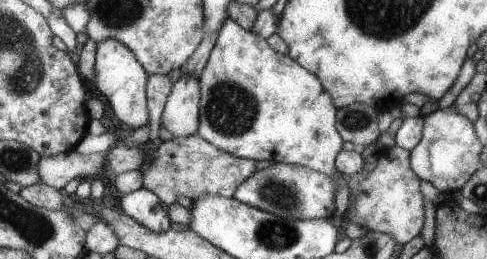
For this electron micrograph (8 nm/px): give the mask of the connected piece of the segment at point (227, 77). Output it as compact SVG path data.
M225 17L198 81L200 99L198 129L195 131L198 137L237 159L297 165L333 177L335 214L339 218L344 217L350 194L348 177L340 175L334 165L335 157L343 144L337 131L337 107L314 74L303 69L287 55L275 53L267 45L266 39L242 29L229 17Z

